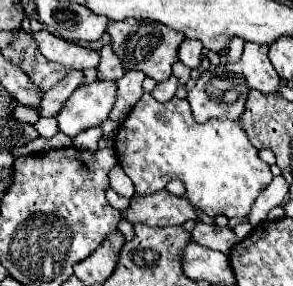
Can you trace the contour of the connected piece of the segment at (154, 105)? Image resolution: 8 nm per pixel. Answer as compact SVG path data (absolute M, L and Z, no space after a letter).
M150 92L142 94L120 124L116 154L138 194L154 194L178 178L186 186L190 204L202 208L208 216L224 214L226 218L246 218L254 200L272 180L270 166L258 158L258 150L250 144L238 122L212 118L198 124L186 100L172 98L158 102Z

